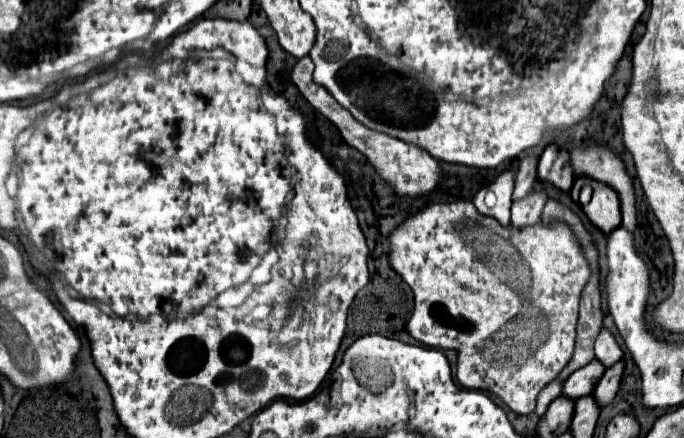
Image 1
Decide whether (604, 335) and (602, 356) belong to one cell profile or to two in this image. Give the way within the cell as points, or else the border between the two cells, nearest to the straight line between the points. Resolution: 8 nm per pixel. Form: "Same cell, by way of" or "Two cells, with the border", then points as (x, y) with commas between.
Same cell, by way of (602, 346)

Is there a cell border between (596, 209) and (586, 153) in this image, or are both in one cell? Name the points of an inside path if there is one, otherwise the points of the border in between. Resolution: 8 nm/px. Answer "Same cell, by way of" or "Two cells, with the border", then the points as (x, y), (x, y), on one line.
Two cells, with the border (576, 176), (588, 176), (590, 179), (608, 184), (614, 191), (617, 191), (618, 199), (621, 203), (621, 225)

